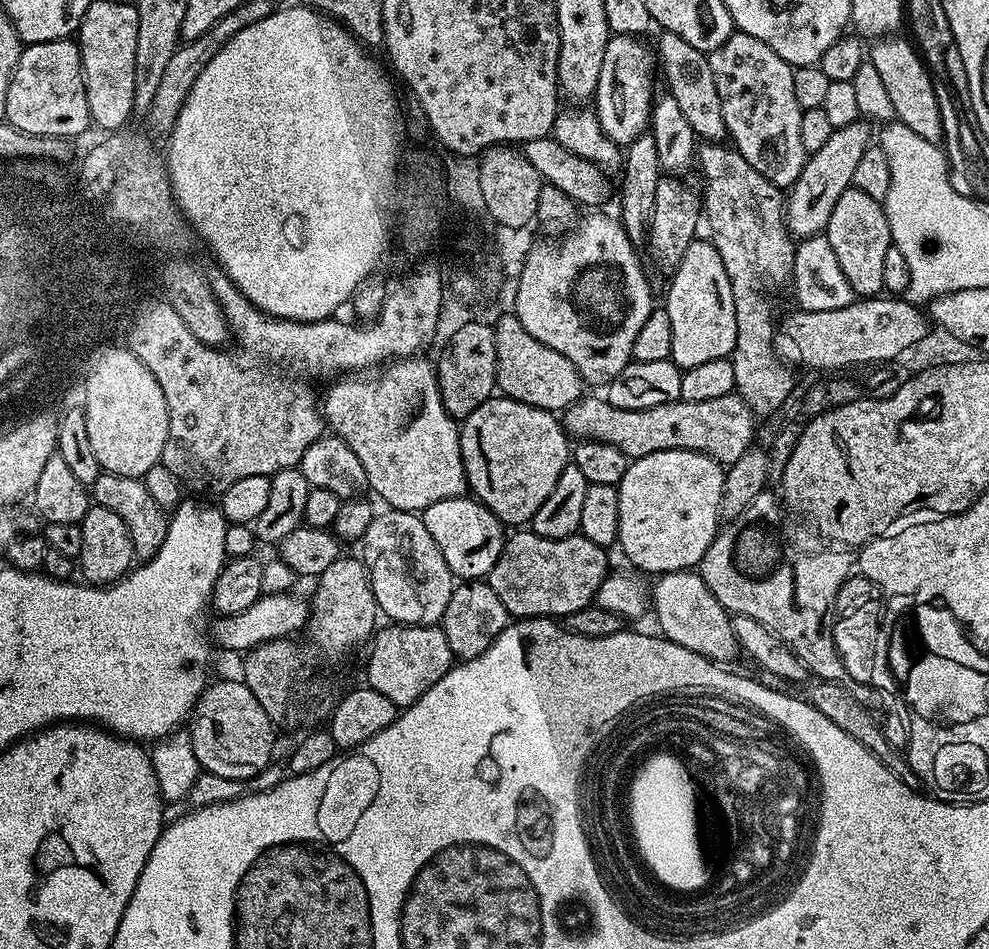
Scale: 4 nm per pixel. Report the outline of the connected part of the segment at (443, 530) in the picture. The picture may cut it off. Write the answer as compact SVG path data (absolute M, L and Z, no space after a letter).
M465 494L434 502L434 506L427 508L422 517L431 537L438 544L446 565L456 578L467 582L487 577L488 571L494 562L498 562L504 549L506 528L486 505Z

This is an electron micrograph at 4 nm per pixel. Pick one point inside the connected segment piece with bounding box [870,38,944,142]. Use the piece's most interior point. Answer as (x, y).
(904, 73)

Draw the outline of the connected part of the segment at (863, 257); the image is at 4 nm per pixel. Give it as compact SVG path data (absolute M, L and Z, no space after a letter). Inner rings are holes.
M848 188L842 198L834 202L834 214L830 214L826 235L855 295L860 298L879 297L884 292L882 258L886 258L886 250L893 247L890 222L883 203L870 198L870 194L862 194L862 190Z

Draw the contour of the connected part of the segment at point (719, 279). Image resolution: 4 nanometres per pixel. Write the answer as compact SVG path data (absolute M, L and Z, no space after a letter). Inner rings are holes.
M711 239L692 240L670 279L666 301L670 331L674 333L670 359L683 370L714 362L714 358L731 357L738 334L734 290L726 266L722 266L722 254L718 254Z

